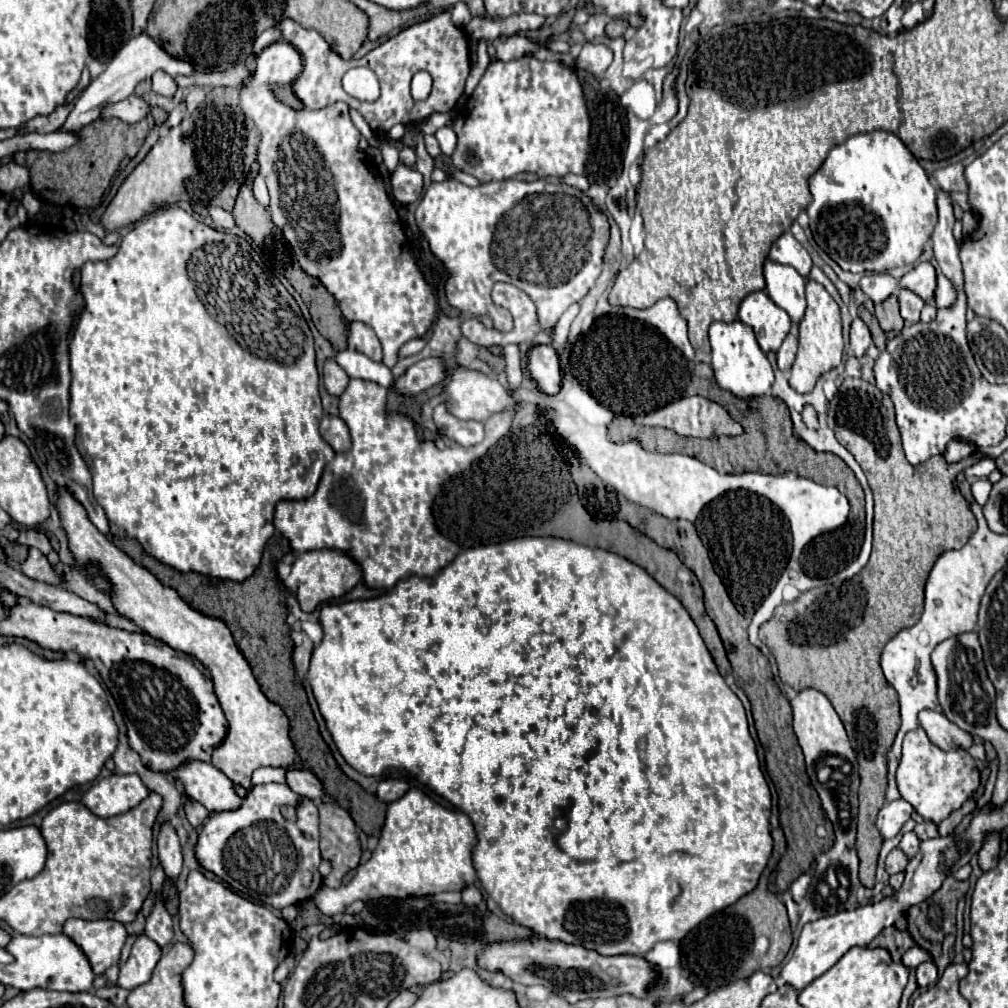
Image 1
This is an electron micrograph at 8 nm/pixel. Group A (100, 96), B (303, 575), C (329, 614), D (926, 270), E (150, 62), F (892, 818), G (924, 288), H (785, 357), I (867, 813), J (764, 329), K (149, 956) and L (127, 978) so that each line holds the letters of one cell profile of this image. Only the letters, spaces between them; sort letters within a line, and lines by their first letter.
A E
B
C
D G
F
H
I
J
K L

